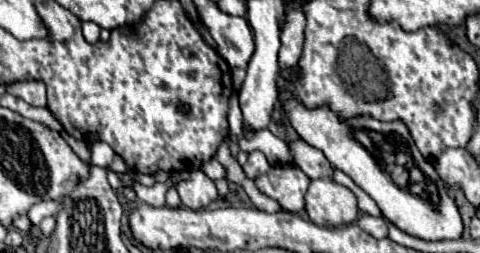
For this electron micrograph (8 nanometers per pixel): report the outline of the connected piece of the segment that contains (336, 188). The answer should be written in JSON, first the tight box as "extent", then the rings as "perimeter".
{"extent":[306,179,358,227],"perimeter":[[[312,179],[306,191],[306,211],[316,225],[340,227],[358,219],[358,199],[332,179]]]}

